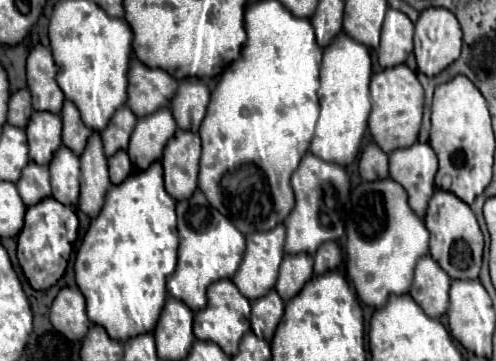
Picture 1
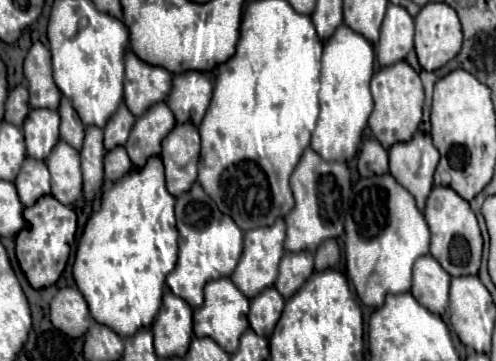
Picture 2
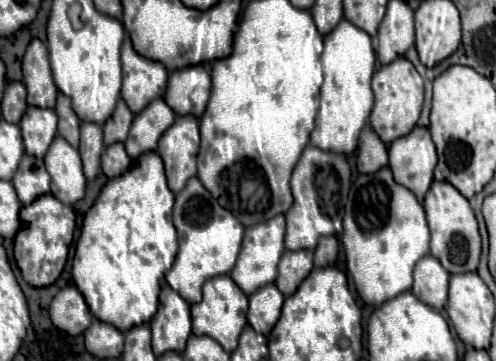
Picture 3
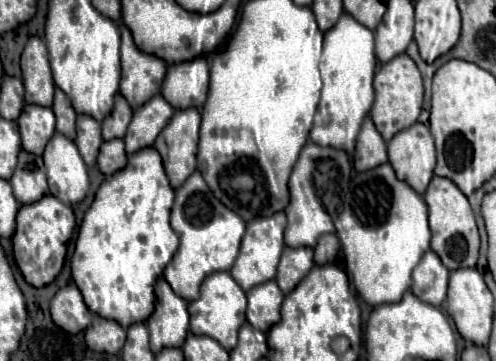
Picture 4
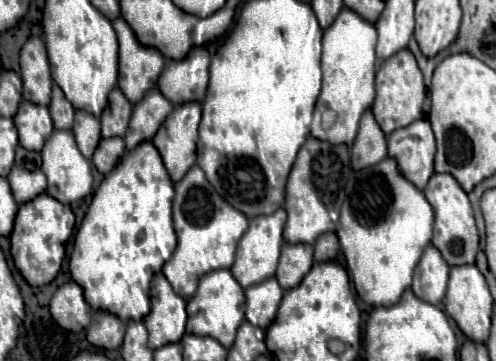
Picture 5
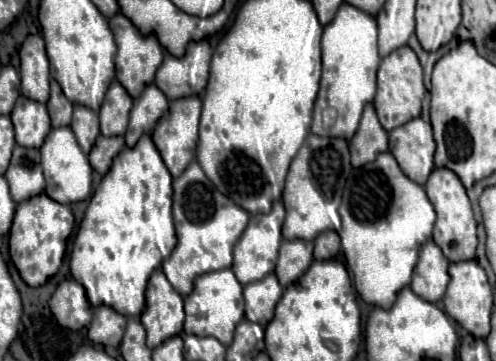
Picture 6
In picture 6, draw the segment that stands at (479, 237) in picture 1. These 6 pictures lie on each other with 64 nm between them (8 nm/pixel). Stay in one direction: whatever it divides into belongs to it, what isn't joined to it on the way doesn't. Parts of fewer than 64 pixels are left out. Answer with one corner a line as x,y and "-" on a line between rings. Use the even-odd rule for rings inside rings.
434,168
432,176
424,184
426,196
432,202
436,210
436,224
434,224
434,242
440,246
442,254
448,258
448,262
464,262
474,260
478,238
476,238
476,220
472,212
472,204
466,196
464,186
460,184
458,176
454,172
448,172
446,168

